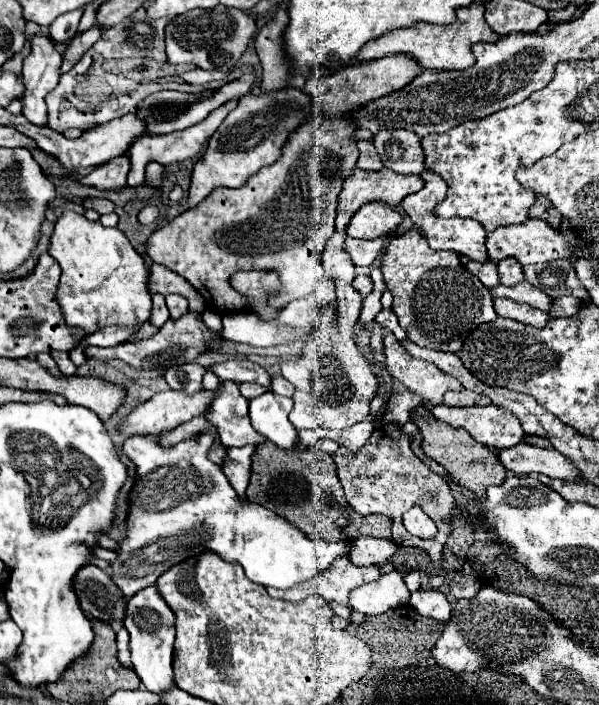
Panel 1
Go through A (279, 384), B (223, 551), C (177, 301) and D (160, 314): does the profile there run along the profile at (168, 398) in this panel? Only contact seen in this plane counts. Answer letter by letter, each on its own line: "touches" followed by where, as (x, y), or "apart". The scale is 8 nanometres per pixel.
A: apart
B: touches (144, 433)
C: apart
D: apart

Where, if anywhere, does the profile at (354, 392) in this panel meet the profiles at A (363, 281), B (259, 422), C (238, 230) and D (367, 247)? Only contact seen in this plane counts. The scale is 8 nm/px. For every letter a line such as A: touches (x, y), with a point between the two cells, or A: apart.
A: touches (355, 287)
B: touches (289, 413)
C: touches (324, 249)
D: touches (348, 252)

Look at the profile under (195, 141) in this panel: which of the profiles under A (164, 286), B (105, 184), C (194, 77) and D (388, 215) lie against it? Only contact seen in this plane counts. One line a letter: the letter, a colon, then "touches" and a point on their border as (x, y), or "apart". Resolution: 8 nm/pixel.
A: apart
B: touches (129, 169)
C: apart
D: apart

